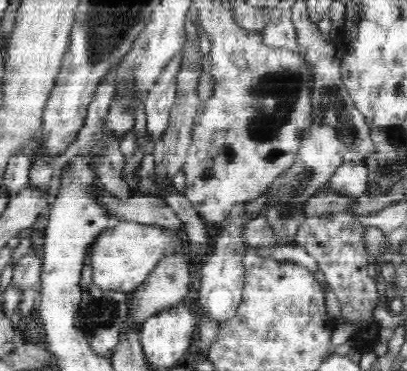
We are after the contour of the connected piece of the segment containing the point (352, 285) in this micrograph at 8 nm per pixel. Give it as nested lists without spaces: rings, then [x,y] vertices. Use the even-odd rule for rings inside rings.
[[[343,211],[331,212],[323,216],[311,216],[299,225],[294,240],[297,245],[303,246],[307,254],[310,254],[319,264],[319,271],[325,275],[325,281],[339,300],[341,315],[343,315],[341,322],[357,328],[350,339],[355,344],[353,349],[363,354],[373,351],[379,344],[378,332],[383,327],[379,327],[373,318],[373,312],[380,303],[377,290],[380,284],[367,272],[371,256],[363,244],[365,227],[357,222],[357,217],[357,214]]]

